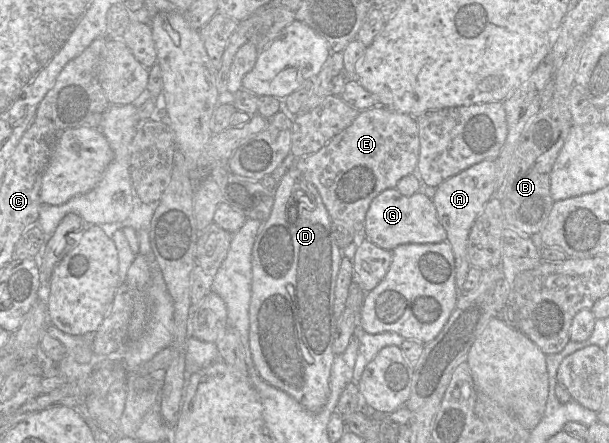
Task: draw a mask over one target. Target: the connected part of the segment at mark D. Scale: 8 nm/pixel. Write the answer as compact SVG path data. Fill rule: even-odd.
M294 165L277 184L271 213L253 246L249 345L259 376L310 411L319 411L330 392L329 378L335 359L332 345L337 328L335 285L342 257L342 249L333 238L331 218L318 190Z

